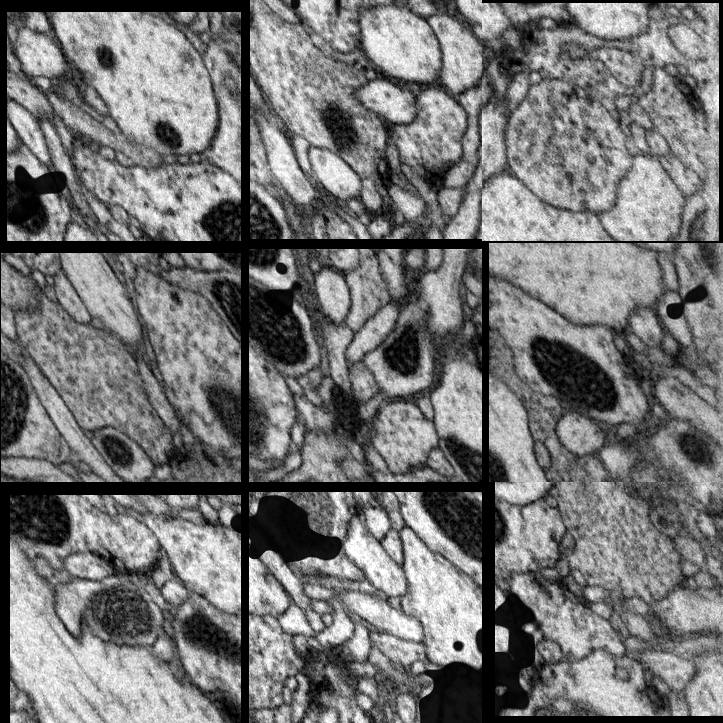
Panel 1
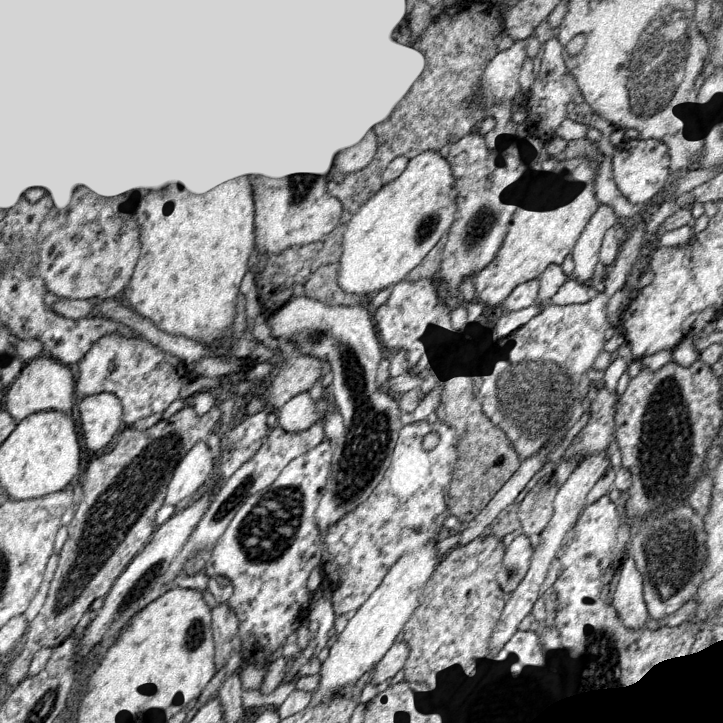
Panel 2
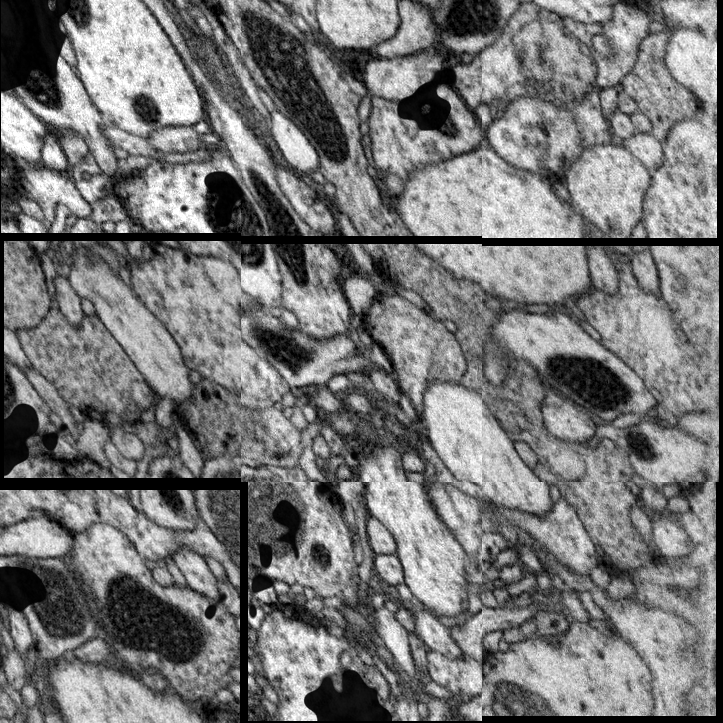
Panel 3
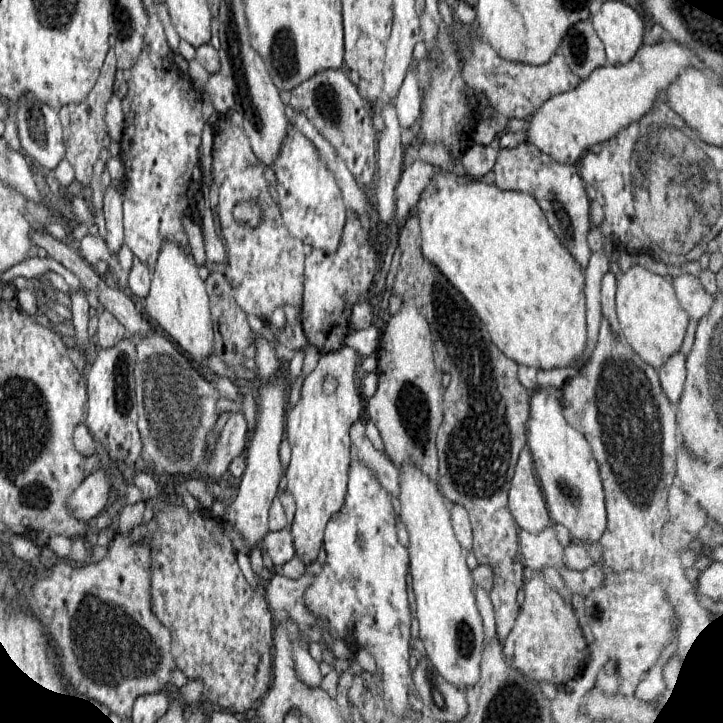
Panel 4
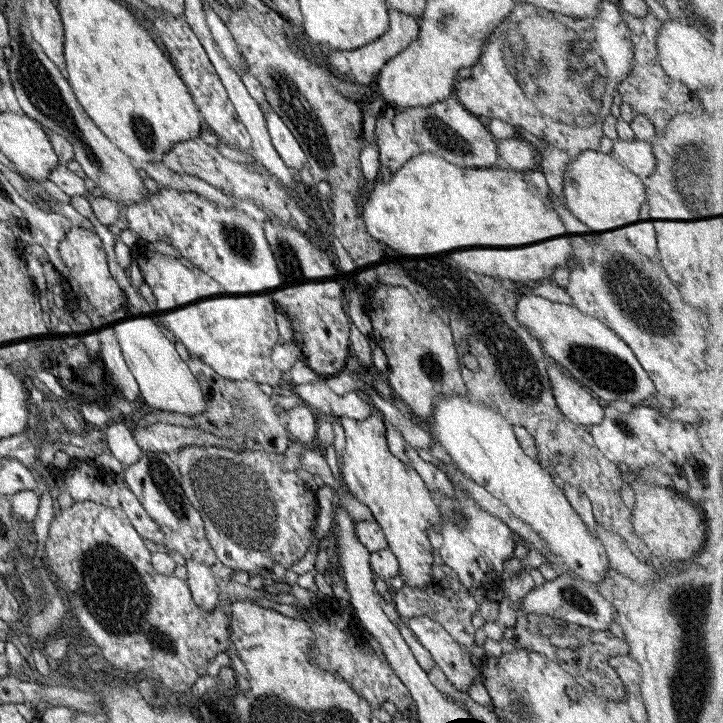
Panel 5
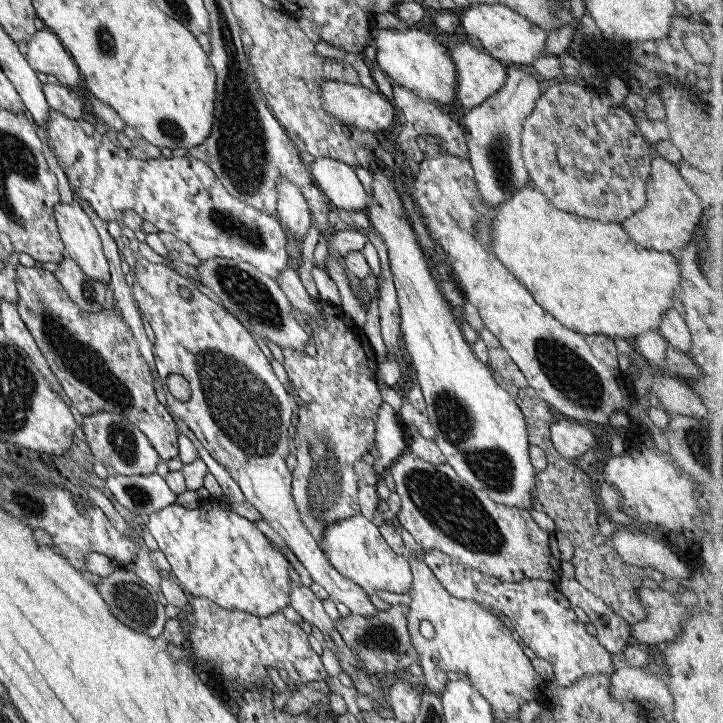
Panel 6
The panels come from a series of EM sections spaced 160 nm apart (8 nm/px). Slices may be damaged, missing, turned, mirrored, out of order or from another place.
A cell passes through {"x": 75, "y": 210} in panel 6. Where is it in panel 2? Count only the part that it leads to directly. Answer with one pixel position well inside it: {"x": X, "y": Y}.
{"x": 366, "y": 637}

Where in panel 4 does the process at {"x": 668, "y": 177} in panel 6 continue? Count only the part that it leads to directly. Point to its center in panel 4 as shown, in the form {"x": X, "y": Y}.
{"x": 653, "y": 323}

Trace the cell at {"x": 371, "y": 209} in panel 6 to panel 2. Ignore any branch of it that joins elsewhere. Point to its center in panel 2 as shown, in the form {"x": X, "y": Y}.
{"x": 388, "y": 235}

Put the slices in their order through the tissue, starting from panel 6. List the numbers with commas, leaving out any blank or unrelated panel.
6, 1, 2, 3, 5, 4

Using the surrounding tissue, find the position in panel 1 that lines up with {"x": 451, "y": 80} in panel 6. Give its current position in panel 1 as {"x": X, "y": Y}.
{"x": 459, "y": 78}

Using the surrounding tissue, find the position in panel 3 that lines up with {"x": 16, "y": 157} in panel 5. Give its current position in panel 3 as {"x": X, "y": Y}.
{"x": 15, "y": 141}

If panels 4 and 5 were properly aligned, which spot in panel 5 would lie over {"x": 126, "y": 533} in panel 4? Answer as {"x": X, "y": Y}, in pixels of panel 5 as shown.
{"x": 242, "y": 625}

